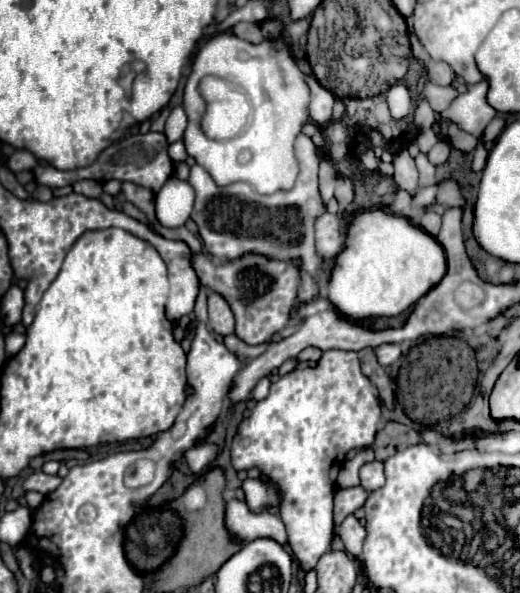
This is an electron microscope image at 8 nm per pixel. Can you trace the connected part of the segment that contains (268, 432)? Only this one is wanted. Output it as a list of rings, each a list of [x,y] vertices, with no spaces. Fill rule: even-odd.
[[[324,351],[324,355],[318,359],[314,367],[298,367],[280,381],[276,381],[270,387],[270,395],[266,401],[258,401],[258,405],[252,409],[252,417],[244,419],[238,427],[234,445],[232,445],[232,465],[240,469],[252,469],[258,467],[262,475],[272,479],[280,485],[284,493],[284,501],[280,505],[280,517],[288,529],[288,545],[294,551],[296,559],[302,563],[304,569],[310,569],[318,563],[318,559],[326,553],[332,541],[332,499],[336,489],[336,477],[340,471],[340,449],[342,449],[342,463],[346,459],[346,453],[352,449],[370,447],[374,443],[378,423],[382,419],[380,411],[380,399],[376,385],[362,373],[360,359],[356,351]],[[288,457],[296,457],[302,465],[300,469],[290,469],[296,465],[288,465]]]

